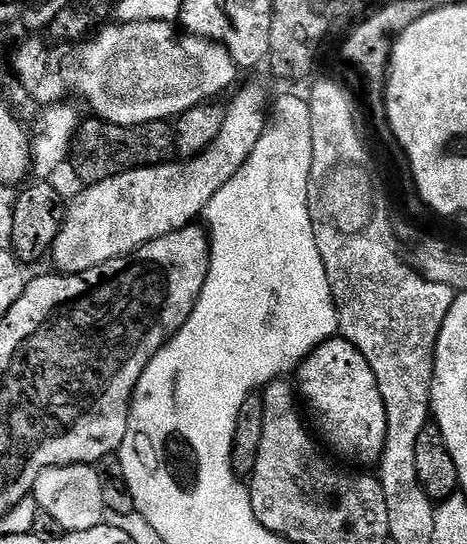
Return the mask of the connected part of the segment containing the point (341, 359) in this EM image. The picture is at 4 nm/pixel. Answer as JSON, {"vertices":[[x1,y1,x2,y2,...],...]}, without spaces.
{"vertices":[[343,337,320,343,297,368,295,387,304,406,306,403,313,410,318,429,339,454,361,463,380,464,387,437,387,409,383,409,375,373,355,345]]}

